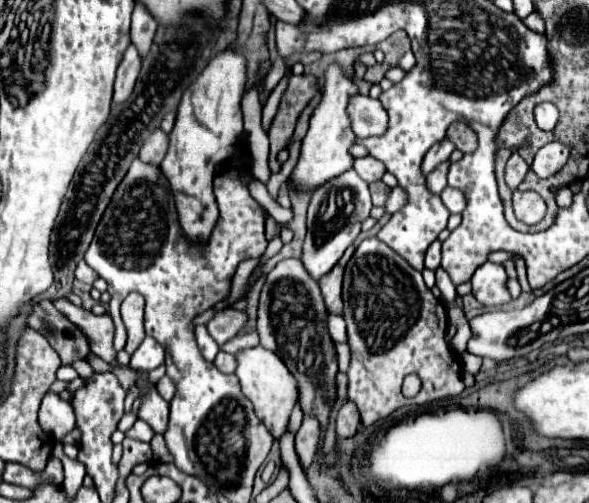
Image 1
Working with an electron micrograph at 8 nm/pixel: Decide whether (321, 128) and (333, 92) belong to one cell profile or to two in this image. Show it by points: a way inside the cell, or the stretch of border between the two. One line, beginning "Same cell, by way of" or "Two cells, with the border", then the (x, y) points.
Same cell, by way of (331, 110)

